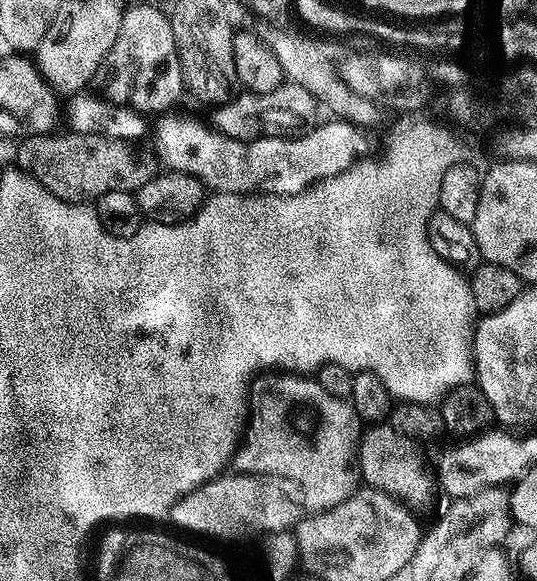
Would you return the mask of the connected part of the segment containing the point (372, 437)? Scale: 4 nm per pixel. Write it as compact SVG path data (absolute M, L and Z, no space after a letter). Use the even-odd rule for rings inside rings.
M387 422L374 424L364 429L359 445L359 476L370 488L378 488L400 500L410 509L429 508L439 496L439 480L425 461L425 452L420 443L395 430Z

